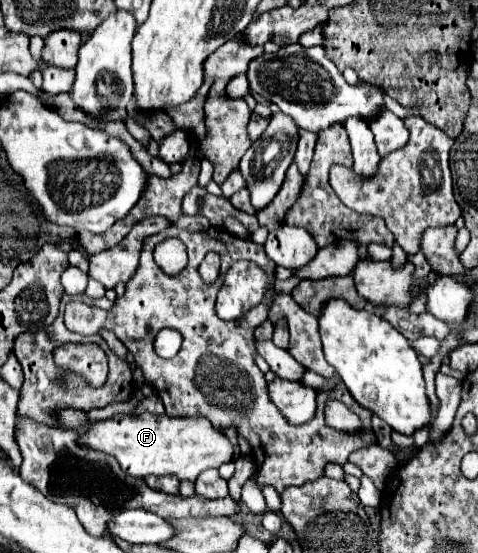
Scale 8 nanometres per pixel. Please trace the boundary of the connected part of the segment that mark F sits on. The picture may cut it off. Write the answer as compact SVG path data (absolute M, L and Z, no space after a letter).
M58 411L58 425L64 429L78 429L88 425L88 433L78 437L82 445L116 457L122 471L134 477L146 475L176 475L180 481L194 481L206 469L218 469L234 461L236 449L224 433L212 427L206 417L168 417L168 415L114 415L106 421L90 423L84 411Z

